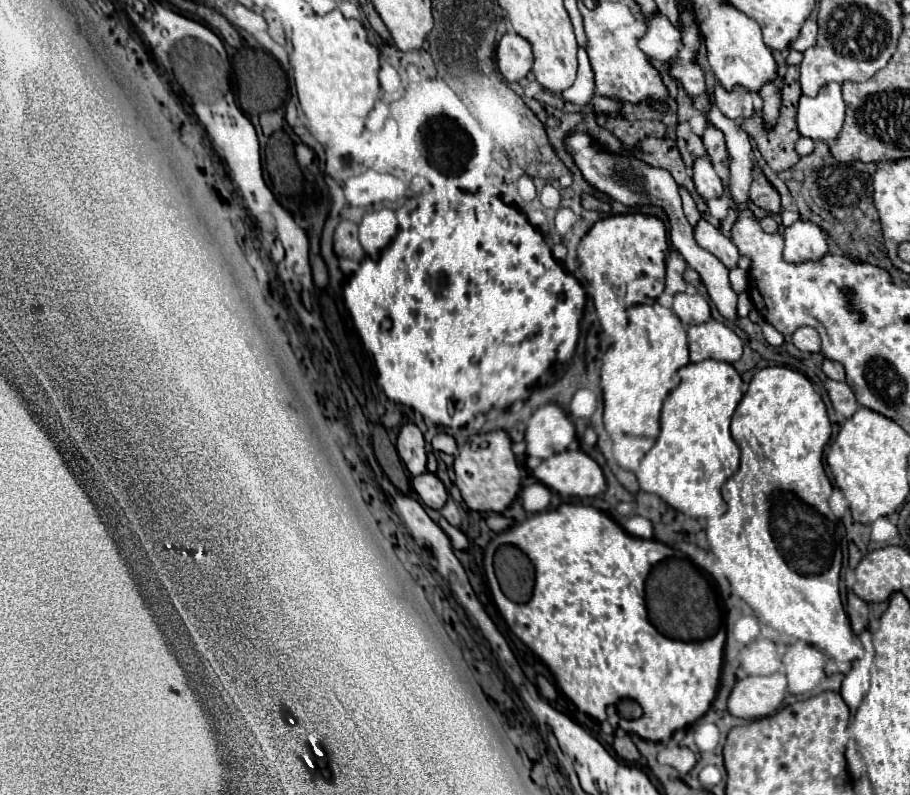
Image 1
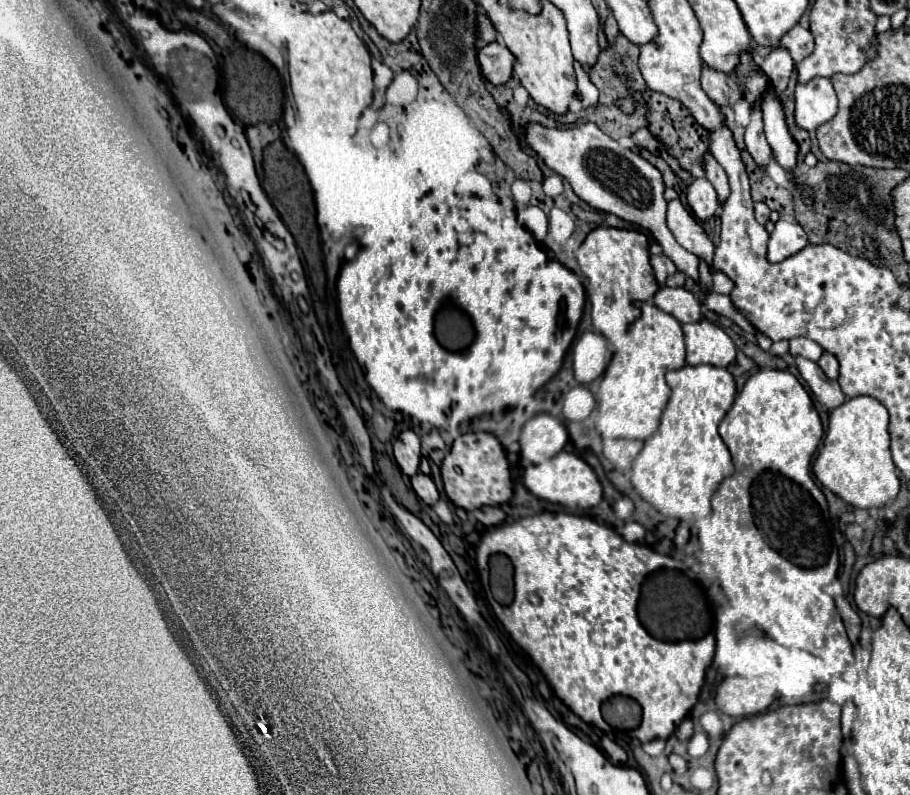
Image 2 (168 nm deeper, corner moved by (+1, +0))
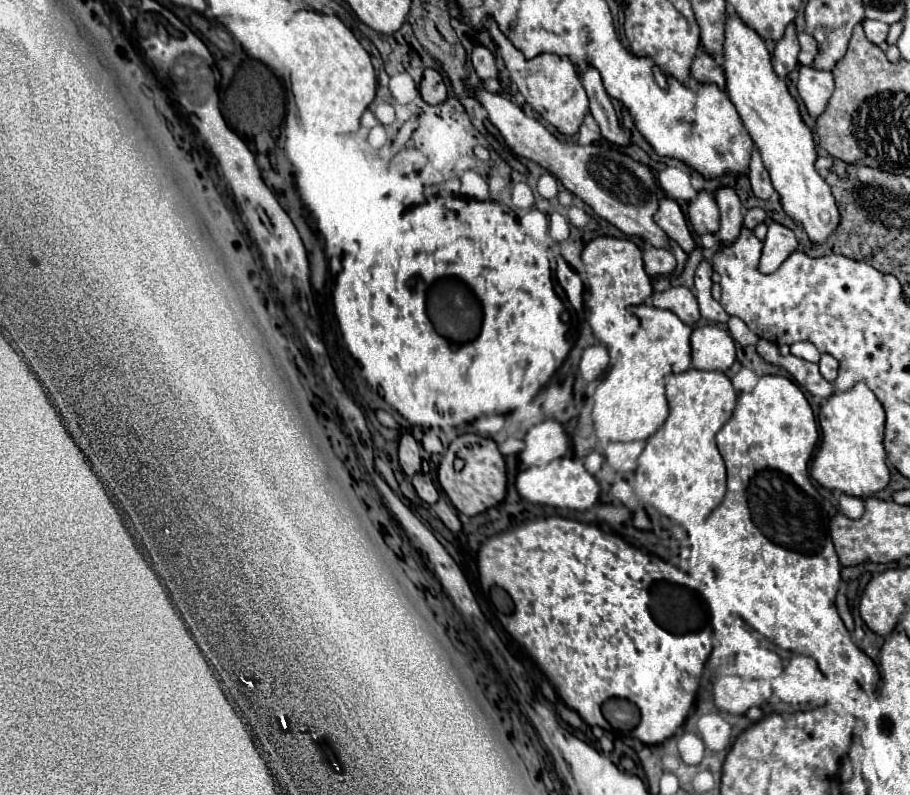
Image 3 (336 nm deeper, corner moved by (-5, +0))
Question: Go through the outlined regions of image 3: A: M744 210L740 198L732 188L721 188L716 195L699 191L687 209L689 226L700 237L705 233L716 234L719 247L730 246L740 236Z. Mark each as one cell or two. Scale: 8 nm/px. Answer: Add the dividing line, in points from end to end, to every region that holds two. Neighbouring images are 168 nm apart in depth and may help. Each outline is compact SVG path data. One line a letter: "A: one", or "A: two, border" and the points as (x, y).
A: two, border (715, 196), (714, 200), (719, 213), (717, 233)

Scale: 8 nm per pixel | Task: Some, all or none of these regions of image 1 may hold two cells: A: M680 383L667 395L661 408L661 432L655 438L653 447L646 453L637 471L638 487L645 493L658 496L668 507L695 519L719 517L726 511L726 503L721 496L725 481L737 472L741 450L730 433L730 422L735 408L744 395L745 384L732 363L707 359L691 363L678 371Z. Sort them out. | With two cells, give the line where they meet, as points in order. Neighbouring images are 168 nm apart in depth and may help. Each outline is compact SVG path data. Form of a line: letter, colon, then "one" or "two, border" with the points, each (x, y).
A: one

